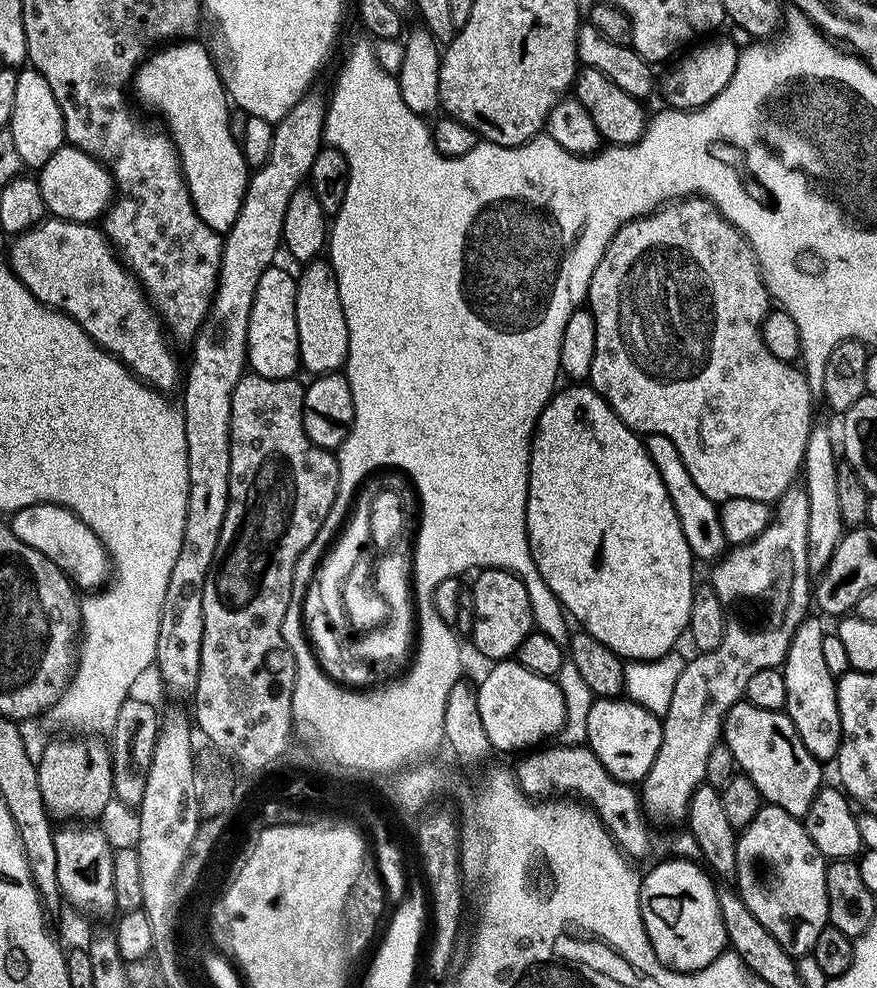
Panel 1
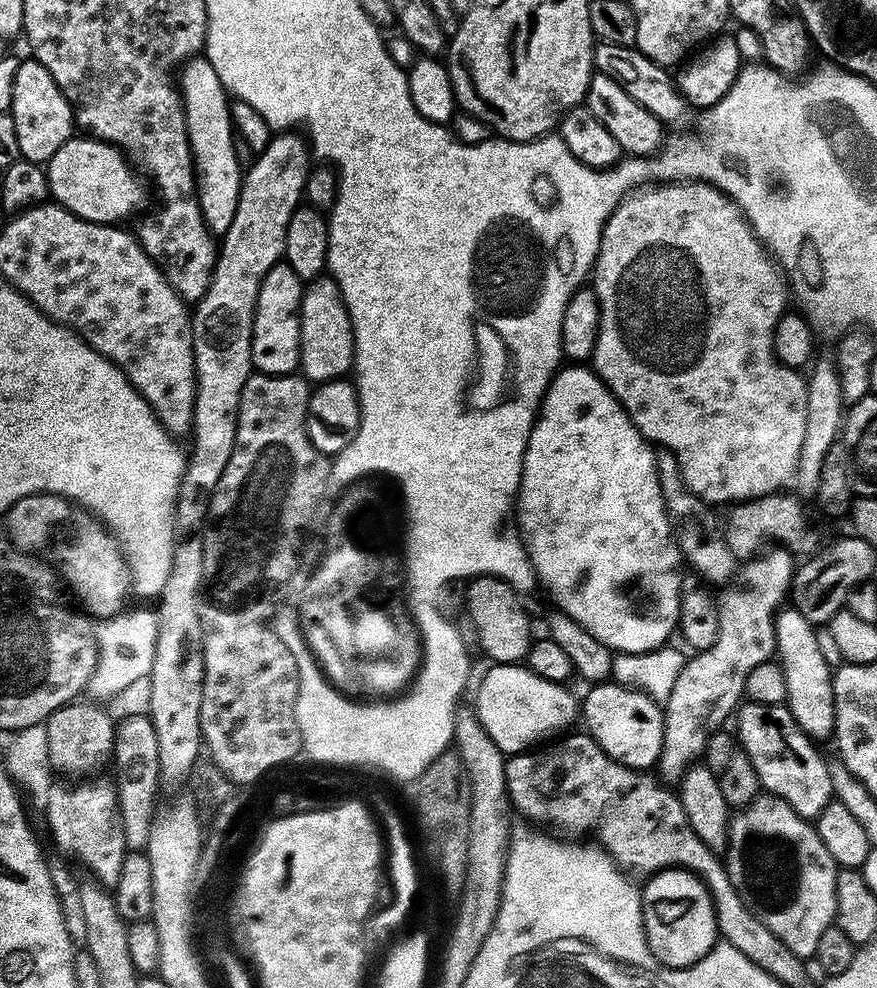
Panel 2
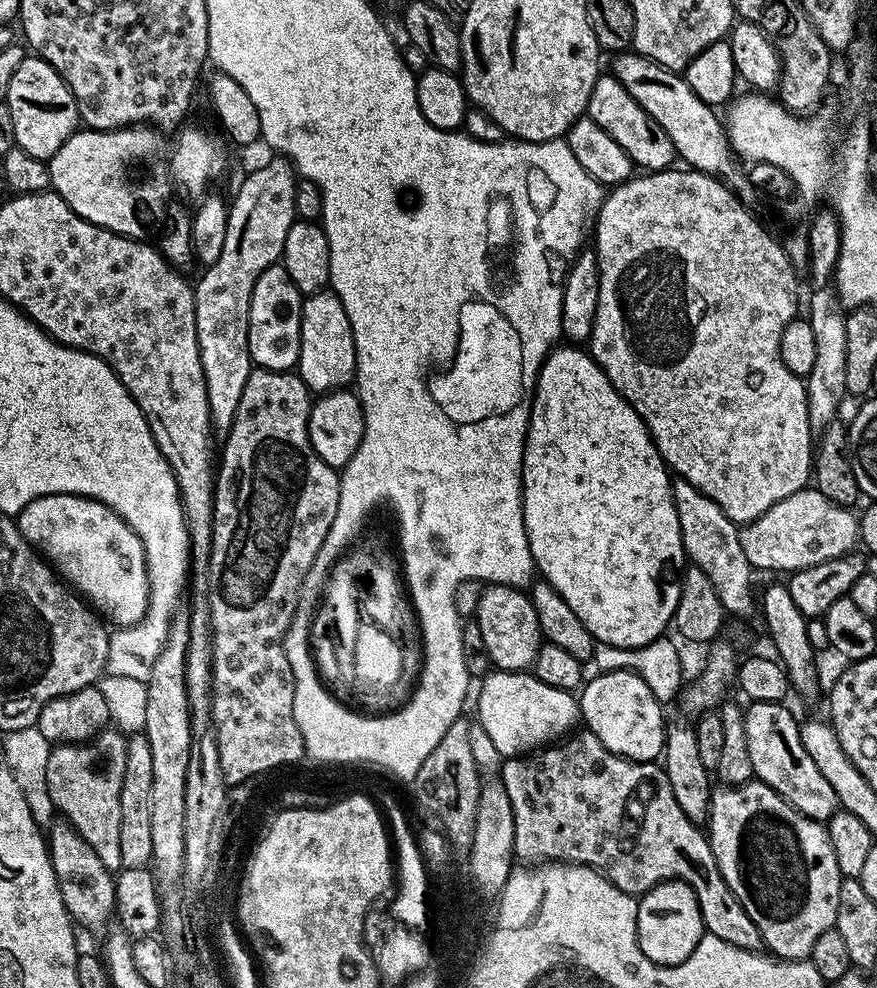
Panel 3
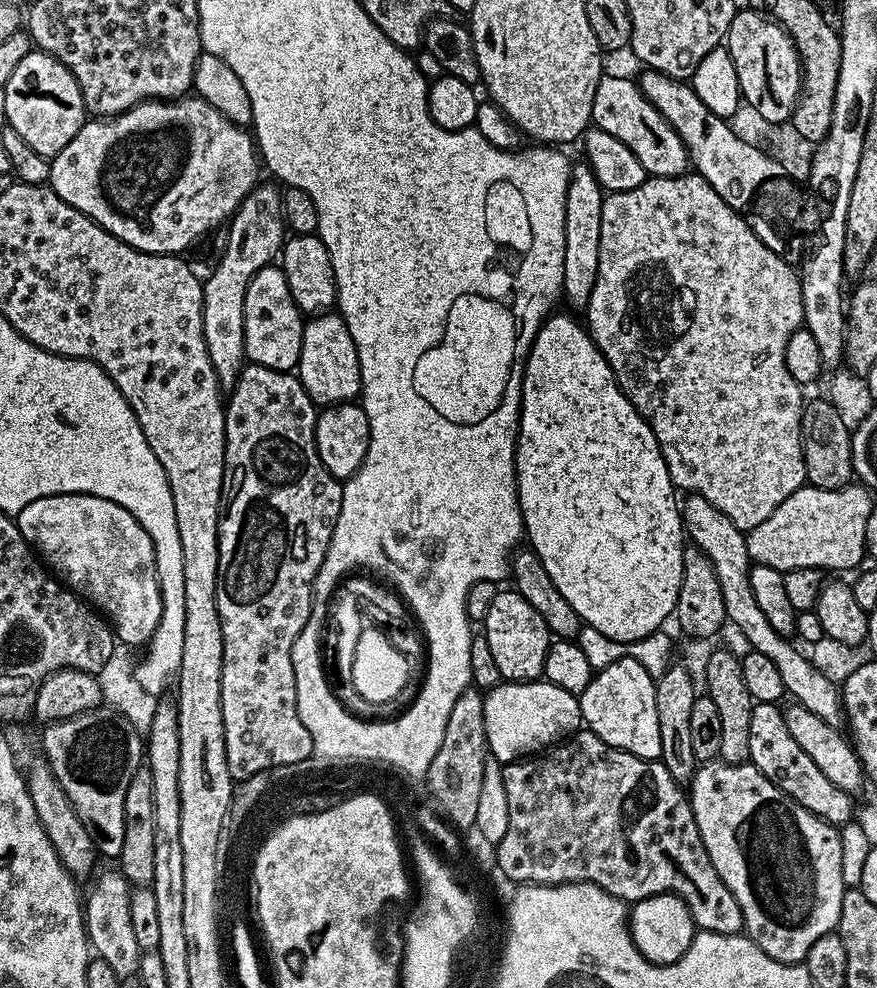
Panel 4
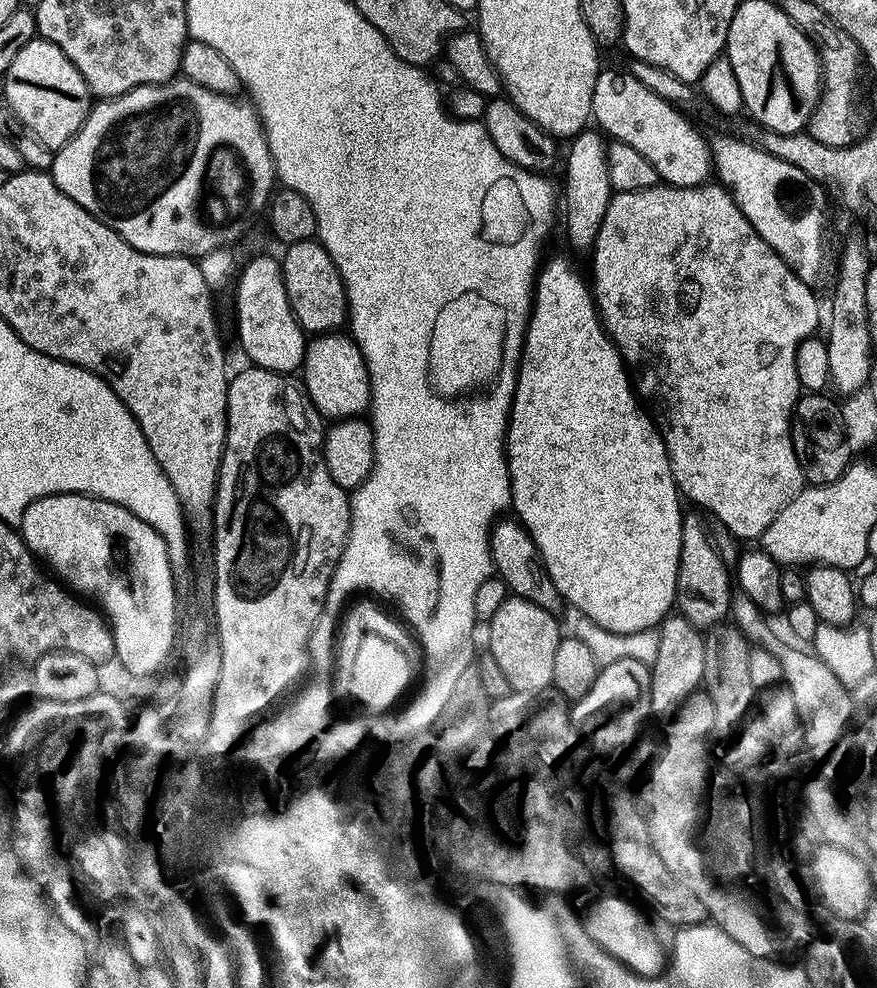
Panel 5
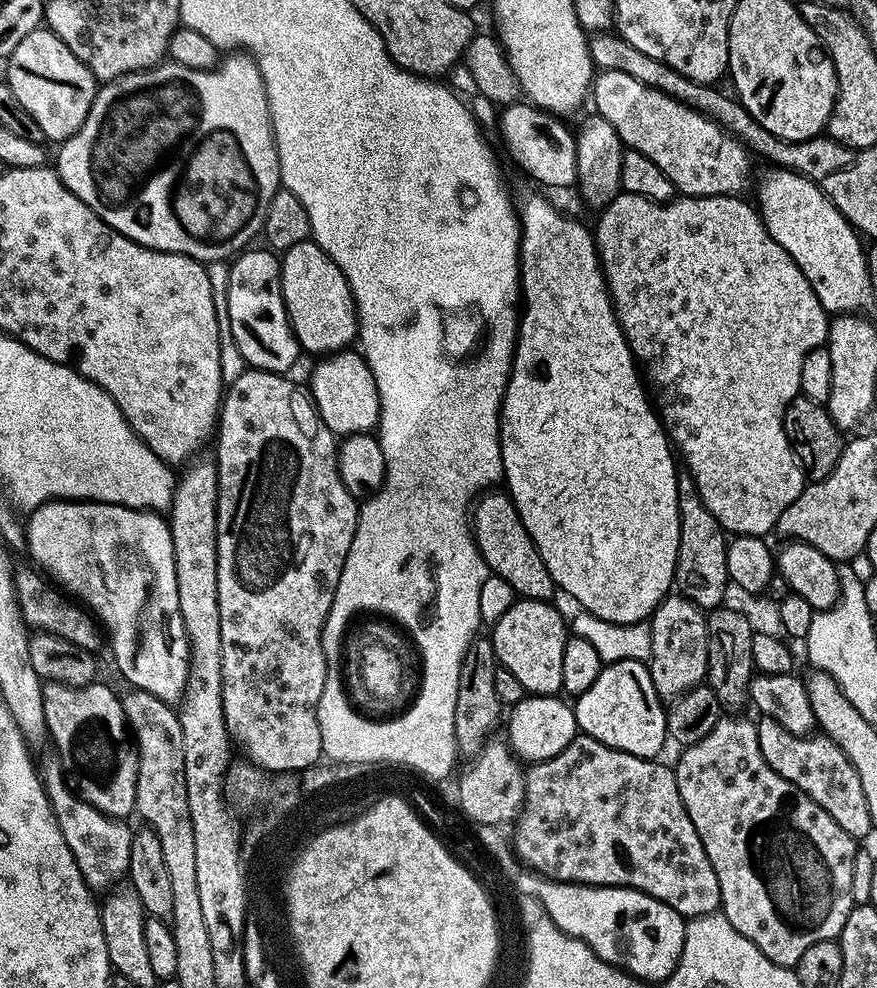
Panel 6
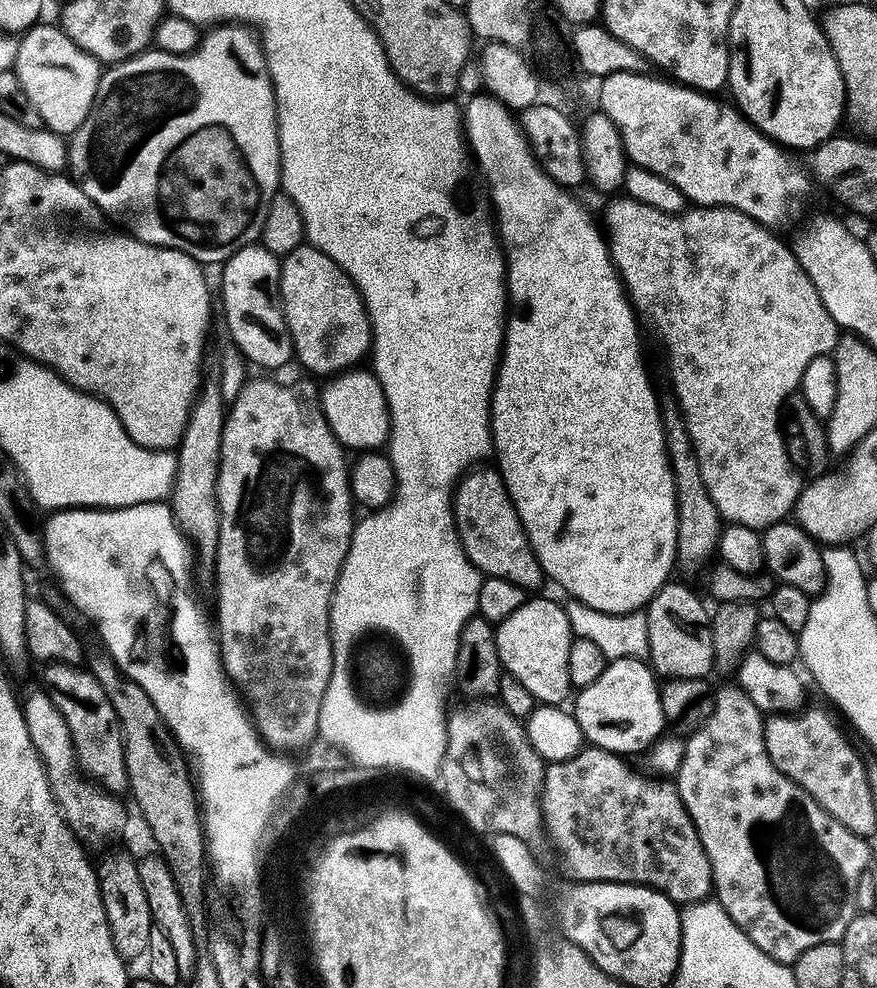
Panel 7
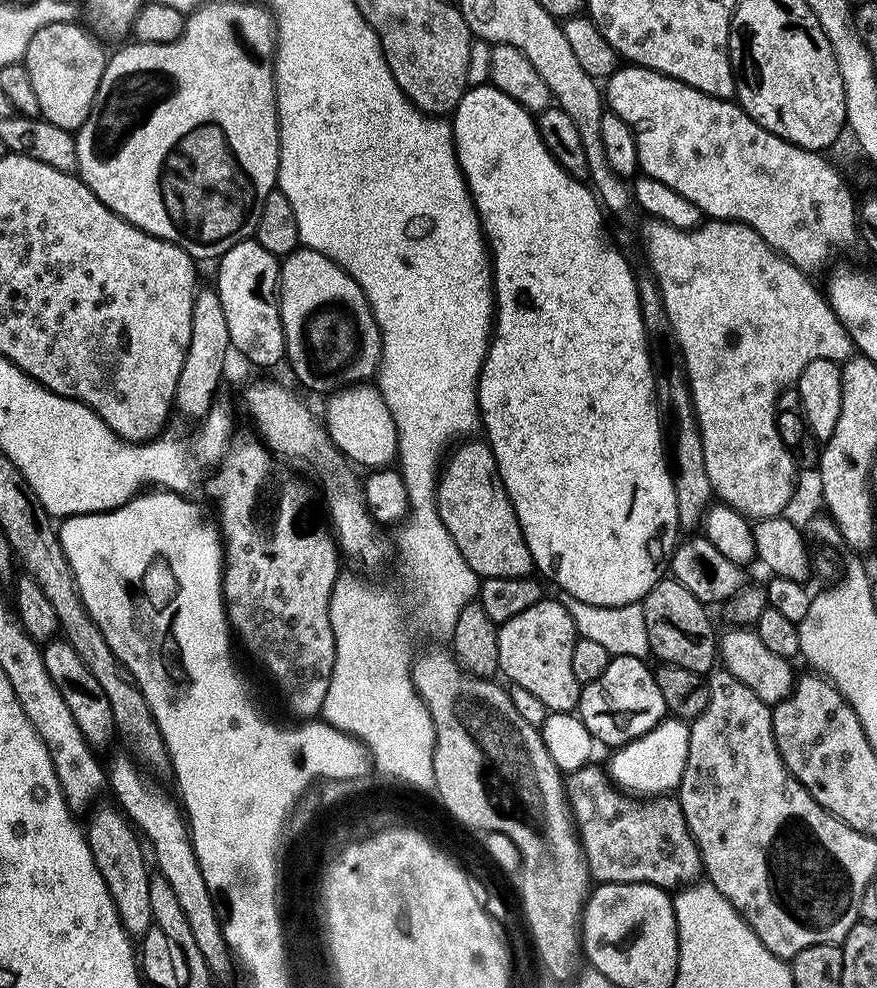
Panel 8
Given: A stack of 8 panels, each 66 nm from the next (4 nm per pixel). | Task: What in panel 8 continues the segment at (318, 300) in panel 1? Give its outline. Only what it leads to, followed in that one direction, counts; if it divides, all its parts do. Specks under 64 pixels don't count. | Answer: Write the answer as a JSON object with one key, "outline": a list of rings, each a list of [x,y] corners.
{"outline":[[[368,382],[353,384],[351,388],[342,388],[339,392],[331,393],[327,400],[328,409],[322,412],[324,427],[327,428],[334,446],[338,446],[341,454],[348,457],[353,465],[361,469],[364,467],[364,470],[375,470],[389,467],[397,459],[394,418],[379,387]]]}

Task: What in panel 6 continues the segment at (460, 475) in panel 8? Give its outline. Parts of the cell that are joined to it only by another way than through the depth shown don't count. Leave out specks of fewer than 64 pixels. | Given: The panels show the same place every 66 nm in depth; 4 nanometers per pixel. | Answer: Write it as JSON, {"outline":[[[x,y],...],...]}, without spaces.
{"outline":[[[489,490],[483,493],[471,509],[470,523],[472,537],[476,540],[480,556],[486,562],[489,573],[510,582],[517,597],[551,601],[552,595],[557,595],[558,589],[550,570],[546,570],[542,554],[538,554],[526,526],[522,526],[522,518],[507,491]]]}

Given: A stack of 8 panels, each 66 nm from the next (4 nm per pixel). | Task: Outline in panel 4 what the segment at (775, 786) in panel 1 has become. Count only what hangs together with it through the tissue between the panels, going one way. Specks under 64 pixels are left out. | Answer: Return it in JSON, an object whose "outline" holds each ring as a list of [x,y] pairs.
{"outline":[[[753,703],[752,713],[750,714],[750,754],[748,755],[750,763],[774,786],[778,786],[787,796],[794,798],[806,810],[810,810],[818,818],[822,818],[827,824],[843,826],[853,819],[852,804],[853,797],[848,796],[814,762],[806,755],[806,750],[794,742],[794,734],[786,728],[786,718],[783,711],[775,704]]]}

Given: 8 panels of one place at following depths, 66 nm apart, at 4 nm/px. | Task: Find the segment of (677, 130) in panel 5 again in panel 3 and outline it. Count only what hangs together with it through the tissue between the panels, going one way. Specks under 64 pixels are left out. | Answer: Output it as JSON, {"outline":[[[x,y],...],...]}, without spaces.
{"outline":[[[601,74],[598,82],[594,82],[594,94],[590,94],[586,114],[598,122],[598,126],[602,126],[602,130],[606,130],[606,134],[610,134],[610,138],[622,146],[622,150],[626,150],[637,169],[661,172],[663,168],[673,167],[677,154],[670,142],[670,134],[666,134],[666,130],[662,130],[662,126],[658,126],[658,122],[654,122],[646,110],[642,110],[638,101],[630,96],[630,90],[626,90],[626,86],[622,86],[615,76]]]}

